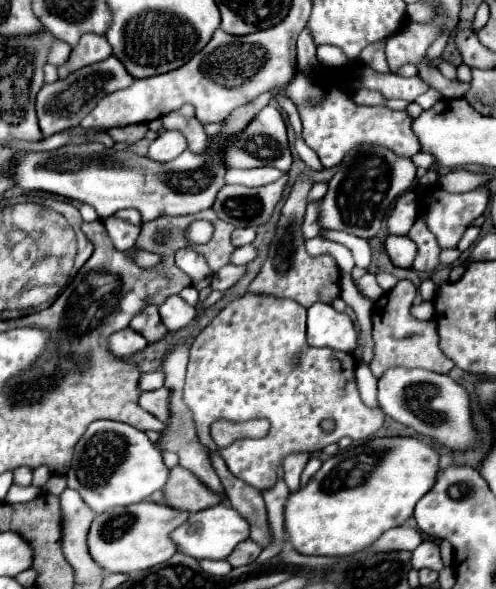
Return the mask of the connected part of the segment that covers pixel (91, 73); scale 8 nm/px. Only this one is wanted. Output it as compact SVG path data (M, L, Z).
M112 54L110 58L84 66L78 72L72 72L72 76L68 76L66 80L56 80L52 84L44 84L42 90L38 92L38 100L36 100L36 112L38 112L38 124L42 130L42 136L48 138L56 132L62 132L66 128L78 126L80 120L84 116L88 116L88 112L96 106L98 100L102 100L104 96L116 92L116 90L124 90L134 82L134 76L128 74L128 70L124 68L124 64Z

